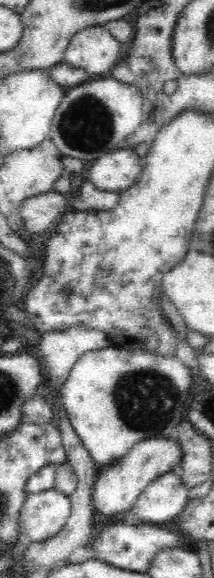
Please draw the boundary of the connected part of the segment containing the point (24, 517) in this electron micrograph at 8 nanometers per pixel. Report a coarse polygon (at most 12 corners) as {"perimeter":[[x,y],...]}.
{"perimeter":[[54,487],[31,493],[20,509],[20,535],[45,541],[71,515]]}

